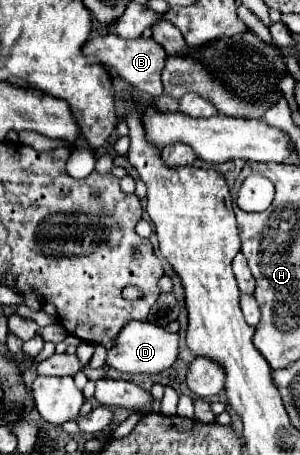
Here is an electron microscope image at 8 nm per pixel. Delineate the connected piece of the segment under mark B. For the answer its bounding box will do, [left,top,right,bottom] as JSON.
[84,33,166,97]

